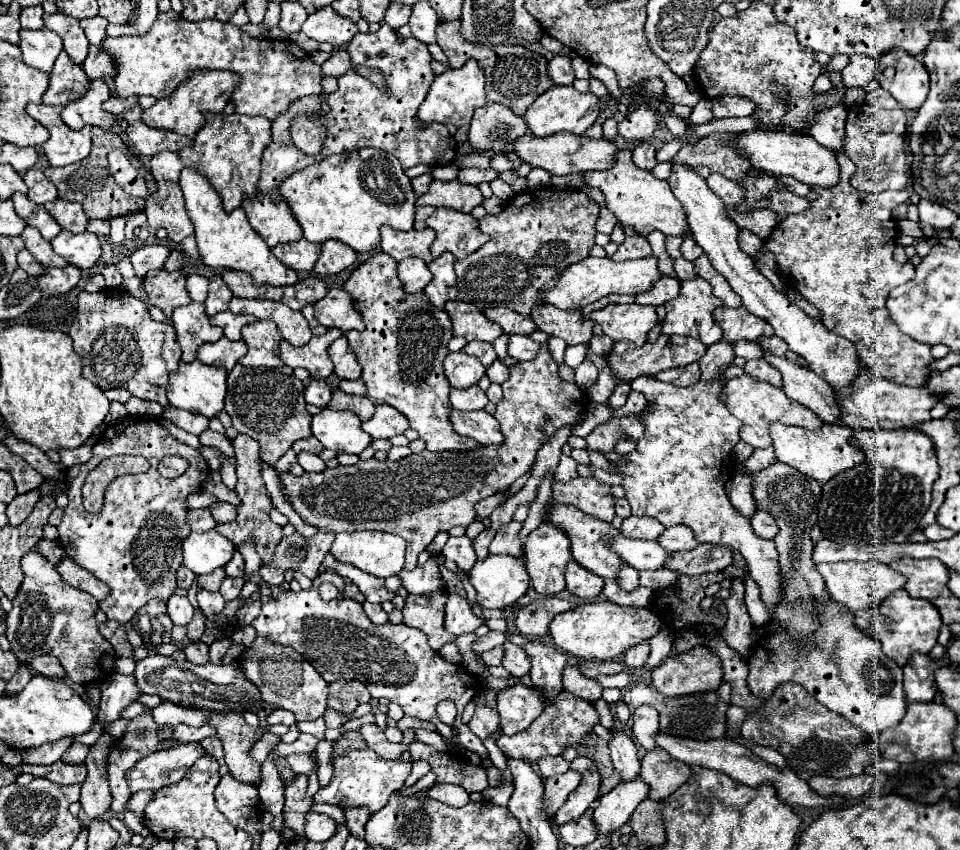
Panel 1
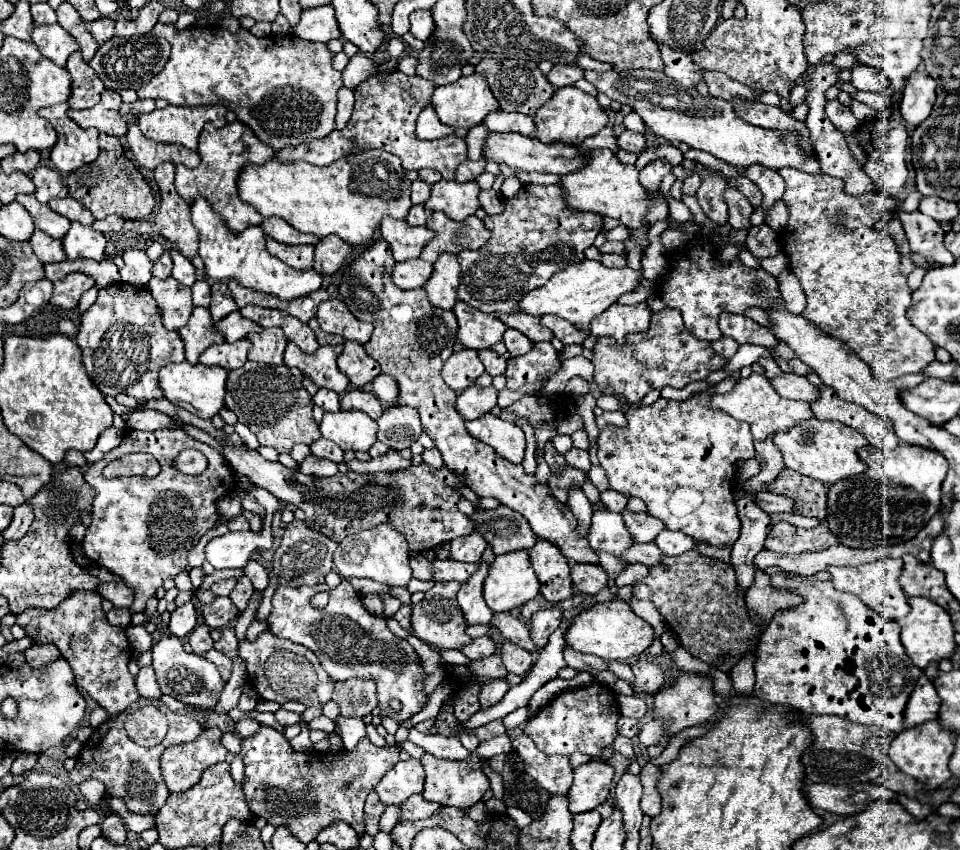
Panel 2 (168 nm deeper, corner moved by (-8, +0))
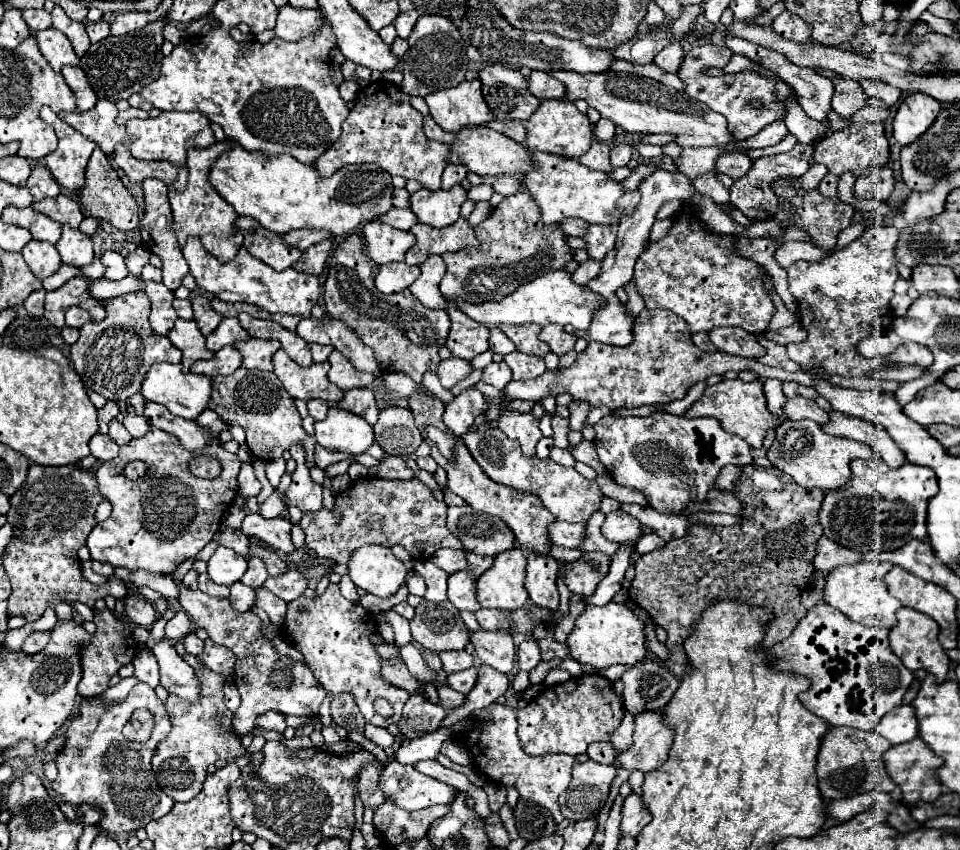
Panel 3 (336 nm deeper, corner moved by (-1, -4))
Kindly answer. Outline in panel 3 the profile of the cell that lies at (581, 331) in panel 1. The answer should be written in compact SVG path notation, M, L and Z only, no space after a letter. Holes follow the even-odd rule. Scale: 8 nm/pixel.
M547 324L547 326L543 326L543 330L541 330L541 334L539 334L539 340L547 342L549 348L551 348L551 352L555 352L557 356L563 356L563 354L567 354L569 350L573 350L577 336L575 336L575 334L567 334L567 332L563 330L563 326Z

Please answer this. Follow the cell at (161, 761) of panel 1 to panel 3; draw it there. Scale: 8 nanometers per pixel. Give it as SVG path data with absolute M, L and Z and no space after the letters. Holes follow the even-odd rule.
M183 654L183 660L193 666L197 678L201 680L201 698L197 700L197 704L189 704L189 700L181 700L179 696L169 694L169 698L165 700L165 708L173 728L165 736L165 740L157 744L157 750L151 760L161 790L175 802L189 802L201 792L207 776L207 766L215 764L217 760L233 760L235 756L247 754L239 736L231 728L233 712L227 710L223 704L225 680L219 674L203 668L191 654Z

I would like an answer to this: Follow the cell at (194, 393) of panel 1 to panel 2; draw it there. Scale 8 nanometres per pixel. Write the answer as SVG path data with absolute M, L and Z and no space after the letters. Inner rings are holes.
M166 364L160 370L160 388L164 390L164 398L172 404L190 410L200 418L212 418L224 408L224 394L226 394L226 376L228 370L224 368L206 368L204 364Z

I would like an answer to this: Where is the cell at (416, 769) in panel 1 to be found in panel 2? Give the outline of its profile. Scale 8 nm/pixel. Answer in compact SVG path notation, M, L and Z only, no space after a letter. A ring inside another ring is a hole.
M410 796L402 804L400 820L422 820L422 818L428 818L430 814L434 814L438 808L440 808L440 804L426 804L426 800L422 796Z

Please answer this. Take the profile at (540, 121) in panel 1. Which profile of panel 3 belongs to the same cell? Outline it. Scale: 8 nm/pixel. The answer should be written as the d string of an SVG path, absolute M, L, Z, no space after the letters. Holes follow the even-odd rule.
M545 100L539 104L539 108L533 112L533 116L525 122L527 128L527 140L525 146L535 152L549 152L549 154L559 154L565 158L579 158L591 148L593 132L589 126L589 120L585 114L581 114L575 104L565 102L565 100Z

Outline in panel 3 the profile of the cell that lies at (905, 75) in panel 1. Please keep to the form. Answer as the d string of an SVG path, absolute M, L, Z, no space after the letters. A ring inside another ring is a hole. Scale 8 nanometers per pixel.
M907 94L899 104L899 110L893 120L893 138L901 146L911 144L919 136L923 136L925 130L929 130L929 124L933 124L935 116L941 110L941 102L927 94Z

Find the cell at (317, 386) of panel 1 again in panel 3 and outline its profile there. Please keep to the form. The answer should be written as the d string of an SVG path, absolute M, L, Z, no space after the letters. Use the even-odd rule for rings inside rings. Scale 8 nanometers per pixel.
M313 398L313 400L307 402L307 410L309 410L309 416L311 416L313 420L325 420L327 410L329 410L329 402Z

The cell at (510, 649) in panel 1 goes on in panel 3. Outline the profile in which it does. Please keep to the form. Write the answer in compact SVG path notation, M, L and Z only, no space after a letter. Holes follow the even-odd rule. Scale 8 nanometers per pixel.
M479 628L471 632L471 644L483 664L489 664L503 674L515 672L517 656L509 632L485 632L483 628Z

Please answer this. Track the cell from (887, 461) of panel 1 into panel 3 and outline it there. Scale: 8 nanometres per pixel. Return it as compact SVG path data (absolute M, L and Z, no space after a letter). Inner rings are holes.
M853 460L851 462L851 480L837 488L825 492L821 508L823 532L829 540L857 550L857 552L889 552L905 546L909 540L927 542L927 504L937 494L937 476L931 468L921 468L915 464L903 464L901 468L889 468L883 460Z

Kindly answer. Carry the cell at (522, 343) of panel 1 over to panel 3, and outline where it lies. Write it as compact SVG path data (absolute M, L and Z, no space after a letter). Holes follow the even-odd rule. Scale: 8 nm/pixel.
M491 328L489 346L491 346L491 350L493 350L493 352L497 352L497 354L503 354L503 356L515 350L513 342L509 342L509 340L507 340L507 336L505 336L505 334L503 334L499 328Z

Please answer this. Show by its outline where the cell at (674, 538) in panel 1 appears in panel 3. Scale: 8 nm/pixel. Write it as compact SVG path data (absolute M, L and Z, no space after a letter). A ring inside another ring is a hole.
M647 532L645 536L641 536L641 538L637 540L635 552L637 552L637 554L649 554L649 552L653 552L653 550L657 550L657 548L663 548L663 546L665 546L665 540L663 540L659 534Z

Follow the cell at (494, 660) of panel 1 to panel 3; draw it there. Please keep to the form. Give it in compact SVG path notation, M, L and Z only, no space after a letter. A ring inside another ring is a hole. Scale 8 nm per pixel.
M467 668L461 672L449 674L449 678L447 678L447 686L461 694L469 694L469 690L473 688L475 682L477 682L477 668Z

